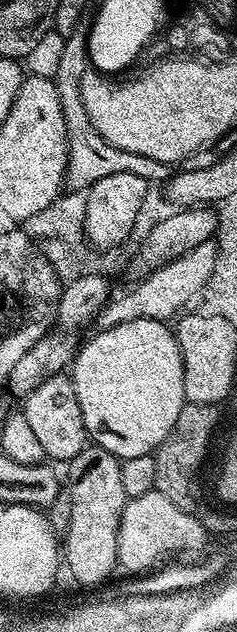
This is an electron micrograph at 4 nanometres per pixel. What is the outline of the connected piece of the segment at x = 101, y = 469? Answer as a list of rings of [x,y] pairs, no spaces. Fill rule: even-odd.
[[[90,444],[72,459],[73,466],[74,483],[68,487],[72,512],[64,531],[64,566],[70,569],[79,587],[94,588],[92,586],[104,581],[119,565],[117,534],[122,510],[128,501],[124,484],[120,484],[122,462],[115,454]]]

